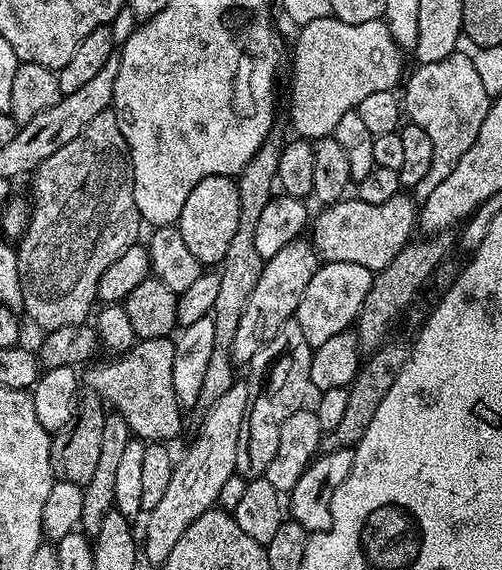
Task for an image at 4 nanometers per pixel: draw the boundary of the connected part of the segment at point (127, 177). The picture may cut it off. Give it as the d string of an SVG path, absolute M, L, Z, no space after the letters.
M113 109L100 112L100 116L84 127L80 136L68 140L60 152L52 152L44 164L36 167L32 181L34 206L32 202L26 219L26 231L16 242L22 310L42 332L68 328L68 324L83 324L91 317L98 302L100 276L104 276L105 270L118 257L124 256L128 248L135 246L139 241L138 233L144 229L142 217L136 208L130 145L124 140L124 132L120 132Z

